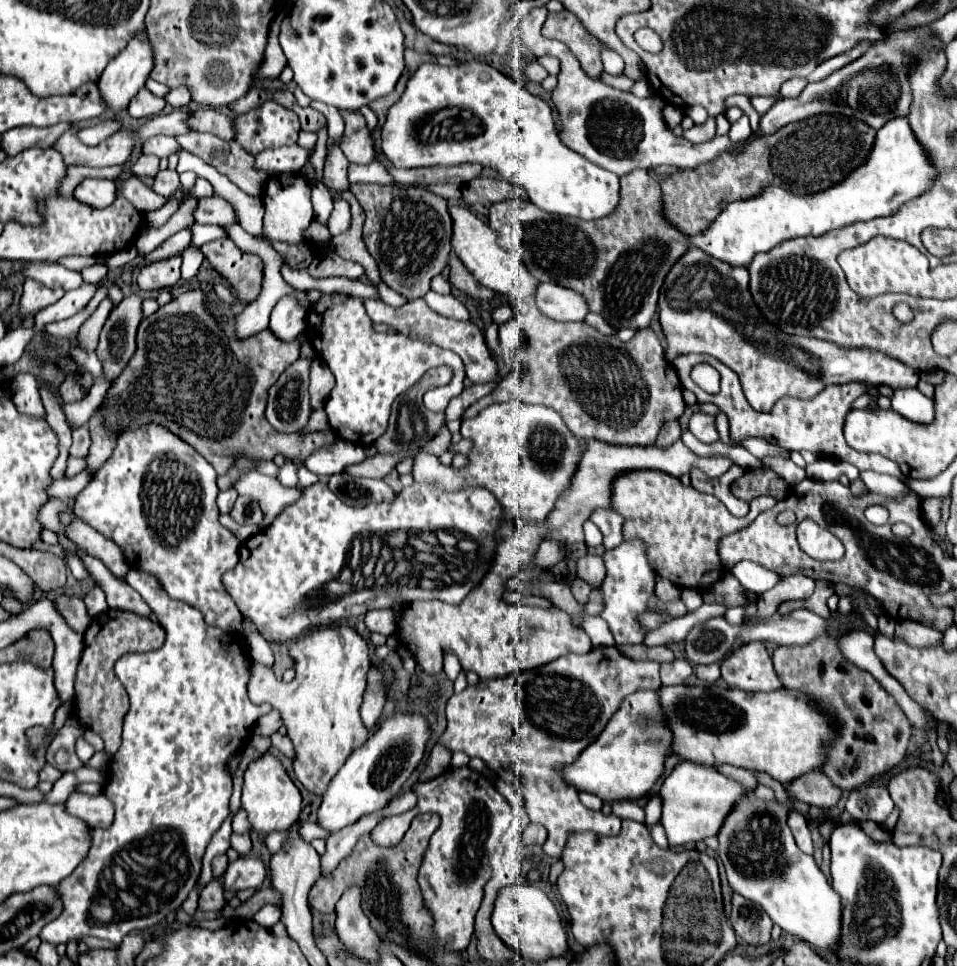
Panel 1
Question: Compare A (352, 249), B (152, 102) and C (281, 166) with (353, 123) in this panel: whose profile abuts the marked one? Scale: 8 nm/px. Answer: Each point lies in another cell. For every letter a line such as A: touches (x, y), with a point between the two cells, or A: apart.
A: apart
B: apart
C: apart

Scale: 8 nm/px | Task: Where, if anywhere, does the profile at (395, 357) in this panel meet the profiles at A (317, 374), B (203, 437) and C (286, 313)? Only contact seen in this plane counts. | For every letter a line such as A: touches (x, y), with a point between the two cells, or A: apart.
A: touches (332, 375)
B: touches (334, 432)
C: touches (307, 319)

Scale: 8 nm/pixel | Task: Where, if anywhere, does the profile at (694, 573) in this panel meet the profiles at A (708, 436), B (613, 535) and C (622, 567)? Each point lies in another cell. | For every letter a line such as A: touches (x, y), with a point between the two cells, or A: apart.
A: apart
B: touches (622, 522)
C: touches (645, 553)

